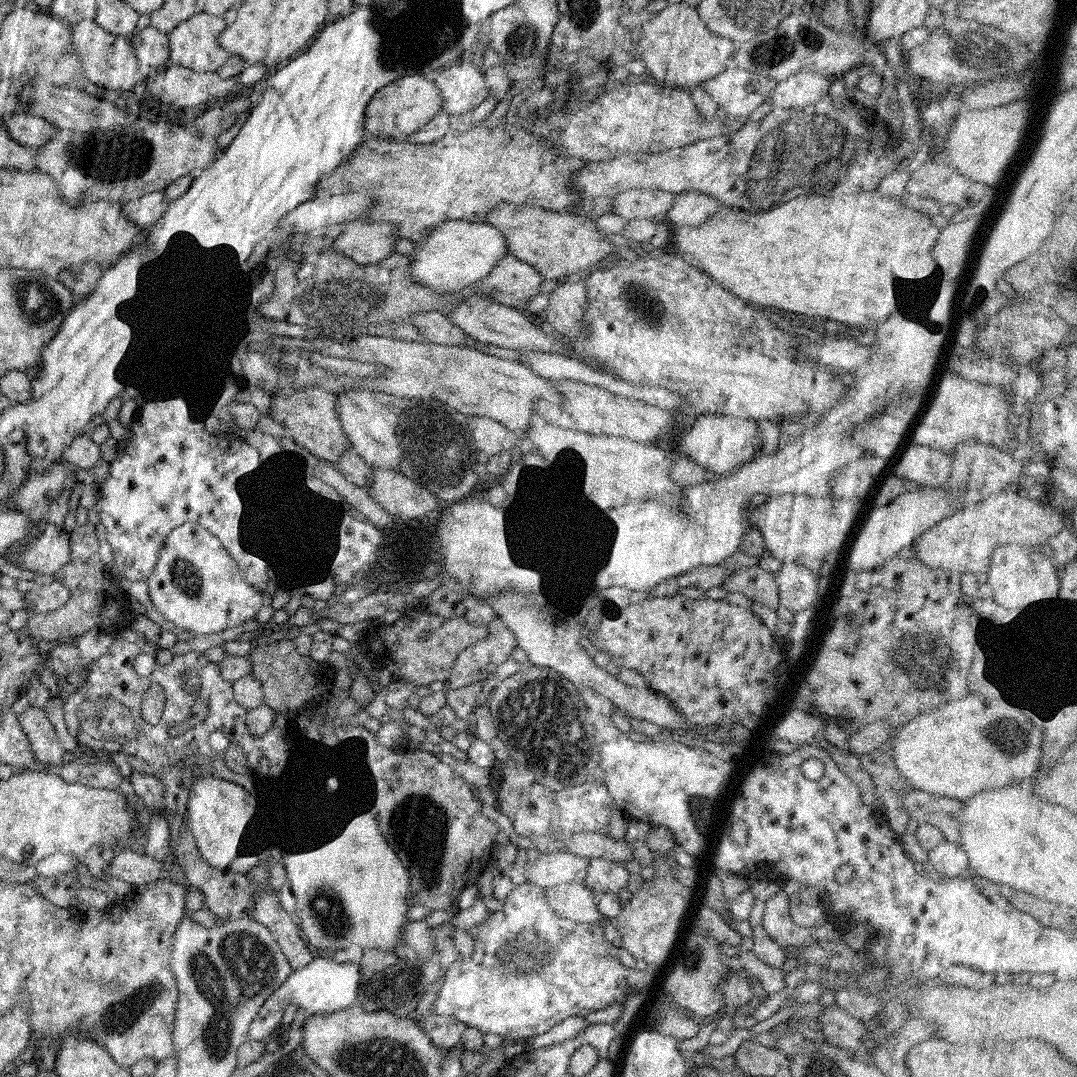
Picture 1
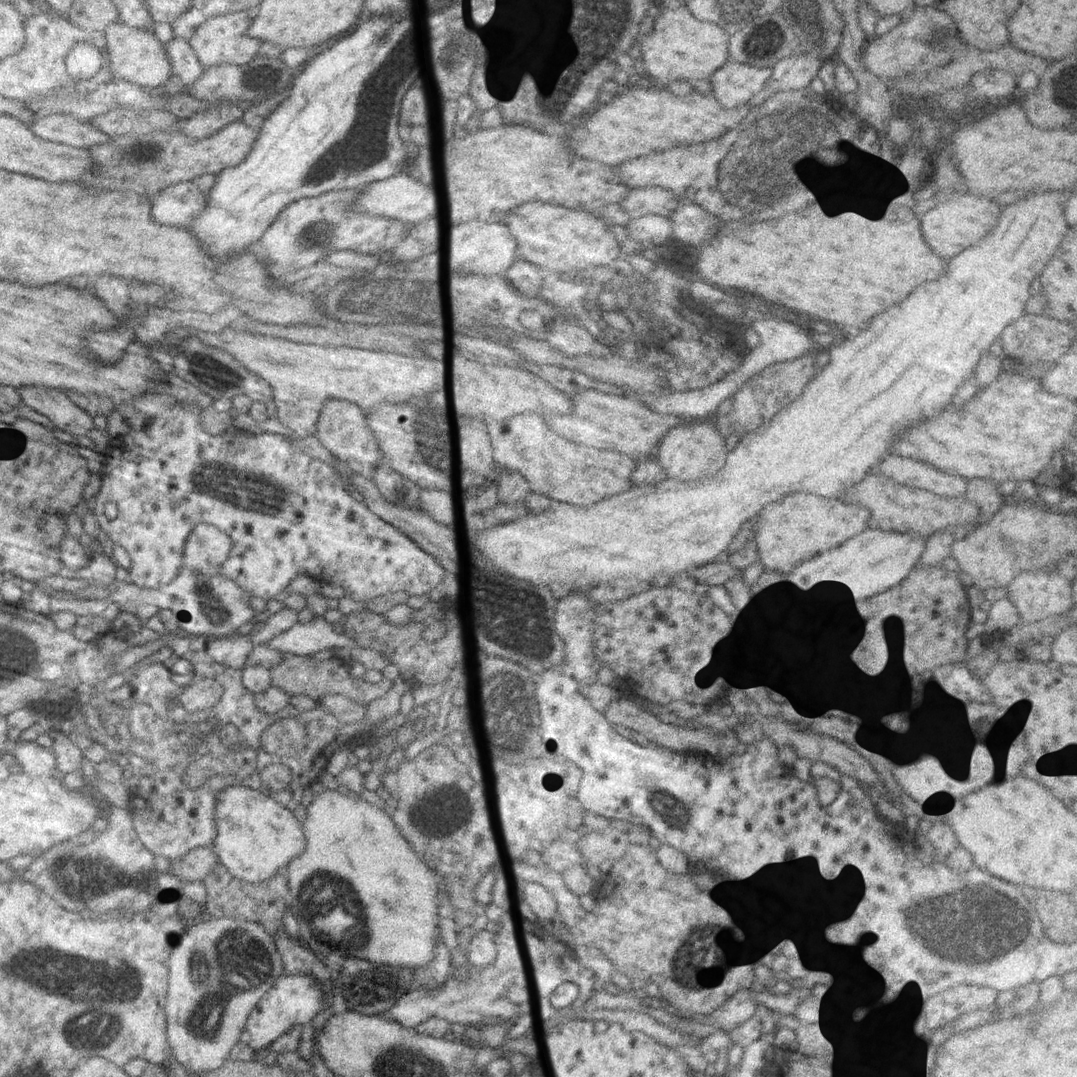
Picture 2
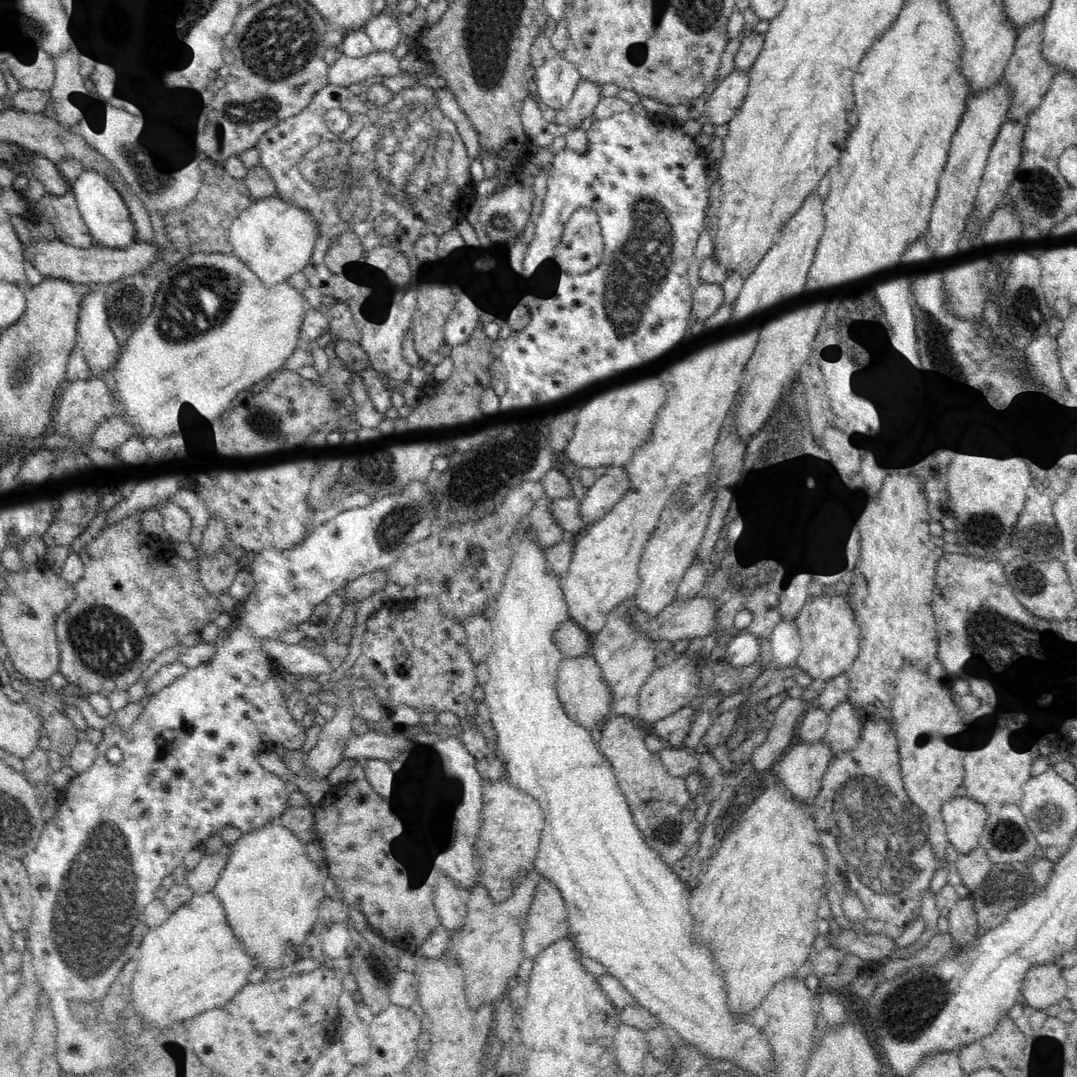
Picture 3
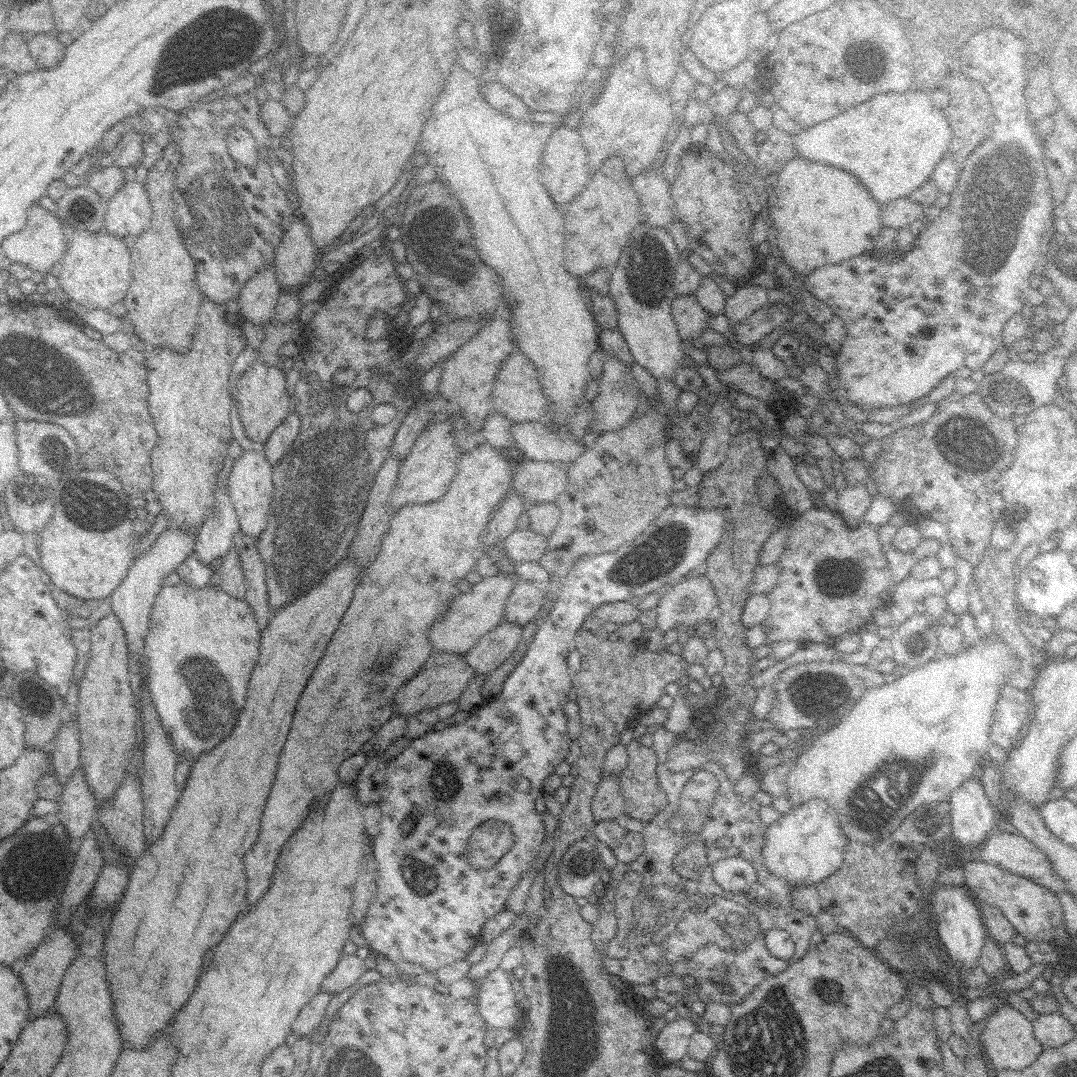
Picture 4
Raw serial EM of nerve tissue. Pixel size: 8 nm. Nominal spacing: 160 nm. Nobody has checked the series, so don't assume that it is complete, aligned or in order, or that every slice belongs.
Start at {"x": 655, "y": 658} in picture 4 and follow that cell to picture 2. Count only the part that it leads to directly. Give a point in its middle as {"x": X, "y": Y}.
{"x": 420, "y": 663}

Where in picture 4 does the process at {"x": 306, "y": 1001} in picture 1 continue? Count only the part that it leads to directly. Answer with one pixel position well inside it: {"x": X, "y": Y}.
{"x": 961, "y": 928}

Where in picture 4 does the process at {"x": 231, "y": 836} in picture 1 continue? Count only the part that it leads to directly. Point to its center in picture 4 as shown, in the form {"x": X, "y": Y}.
{"x": 802, "y": 847}

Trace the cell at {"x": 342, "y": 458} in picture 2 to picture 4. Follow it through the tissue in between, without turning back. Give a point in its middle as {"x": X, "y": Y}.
{"x": 443, "y": 678}

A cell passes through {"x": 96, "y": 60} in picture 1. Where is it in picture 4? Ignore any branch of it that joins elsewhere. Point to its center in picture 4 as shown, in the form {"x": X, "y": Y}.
{"x": 7, "y": 807}

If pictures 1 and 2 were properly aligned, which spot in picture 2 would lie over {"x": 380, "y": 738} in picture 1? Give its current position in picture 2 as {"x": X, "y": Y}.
{"x": 391, "y": 732}

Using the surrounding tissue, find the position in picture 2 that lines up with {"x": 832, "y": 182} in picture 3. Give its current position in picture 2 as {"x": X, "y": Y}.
{"x": 136, "y": 303}

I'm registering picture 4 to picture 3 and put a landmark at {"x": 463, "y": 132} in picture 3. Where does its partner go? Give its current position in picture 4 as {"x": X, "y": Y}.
{"x": 595, "y": 958}

